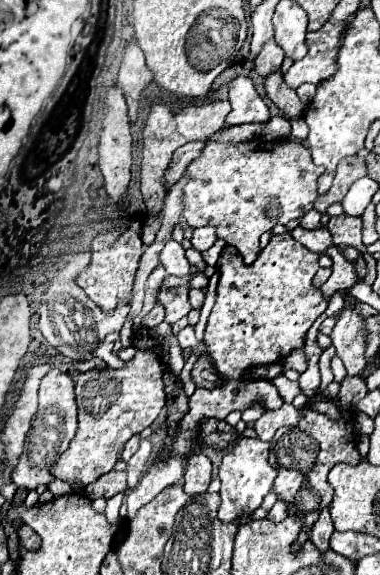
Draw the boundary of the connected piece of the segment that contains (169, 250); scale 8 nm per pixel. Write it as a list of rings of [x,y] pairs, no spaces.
[[[168,240],[166,246],[162,248],[160,264],[166,268],[168,274],[174,274],[174,276],[184,276],[190,272],[190,262],[184,256],[184,248],[174,240]]]

